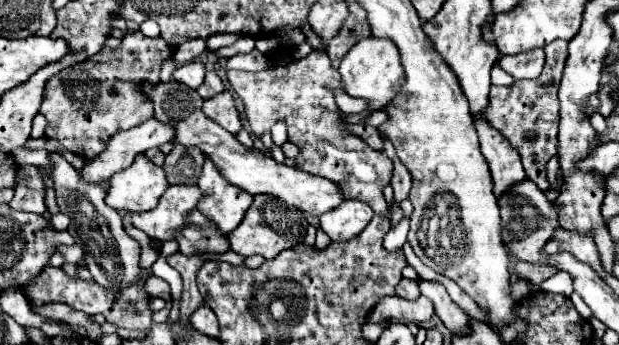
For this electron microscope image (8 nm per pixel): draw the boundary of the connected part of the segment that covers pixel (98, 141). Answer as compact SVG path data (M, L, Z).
M127 30L117 48L113 48L113 50L101 48L99 54L95 54L87 62L81 62L81 66L71 66L67 70L61 70L57 76L49 78L49 82L45 86L43 104L39 110L47 118L45 136L57 138L65 146L65 150L71 150L71 152L83 156L85 160L95 160L107 148L107 142L115 132L135 128L135 126L143 124L145 120L153 118L153 102L147 100L147 96L143 94L141 88L145 82L151 82L153 86L159 82L161 66L171 56L173 56L173 48L163 40L163 36L147 38L139 30Z

